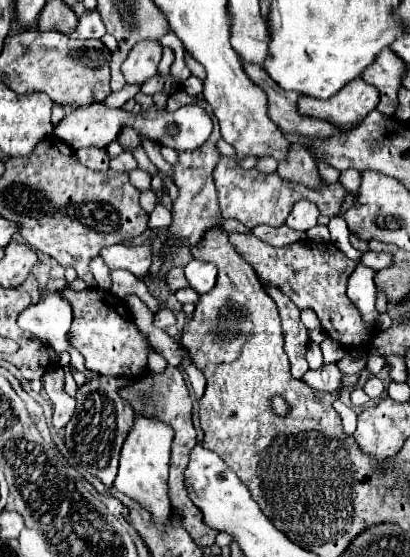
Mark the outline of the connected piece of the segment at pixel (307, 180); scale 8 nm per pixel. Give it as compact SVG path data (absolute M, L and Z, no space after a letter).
M291 145L291 149L287 151L287 157L279 161L276 171L285 181L301 183L313 189L321 187L317 163L313 163L311 155L301 145Z

